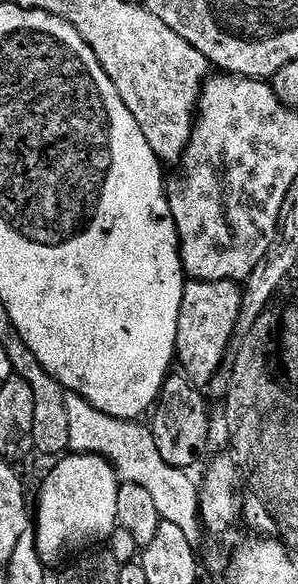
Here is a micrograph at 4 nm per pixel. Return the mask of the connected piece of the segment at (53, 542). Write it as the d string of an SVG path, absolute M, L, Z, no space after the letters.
M74 453L62 457L58 462L61 463L46 476L37 502L35 498L37 551L41 563L47 568L60 567L70 556L108 543L118 527L121 482L111 463L98 454Z

